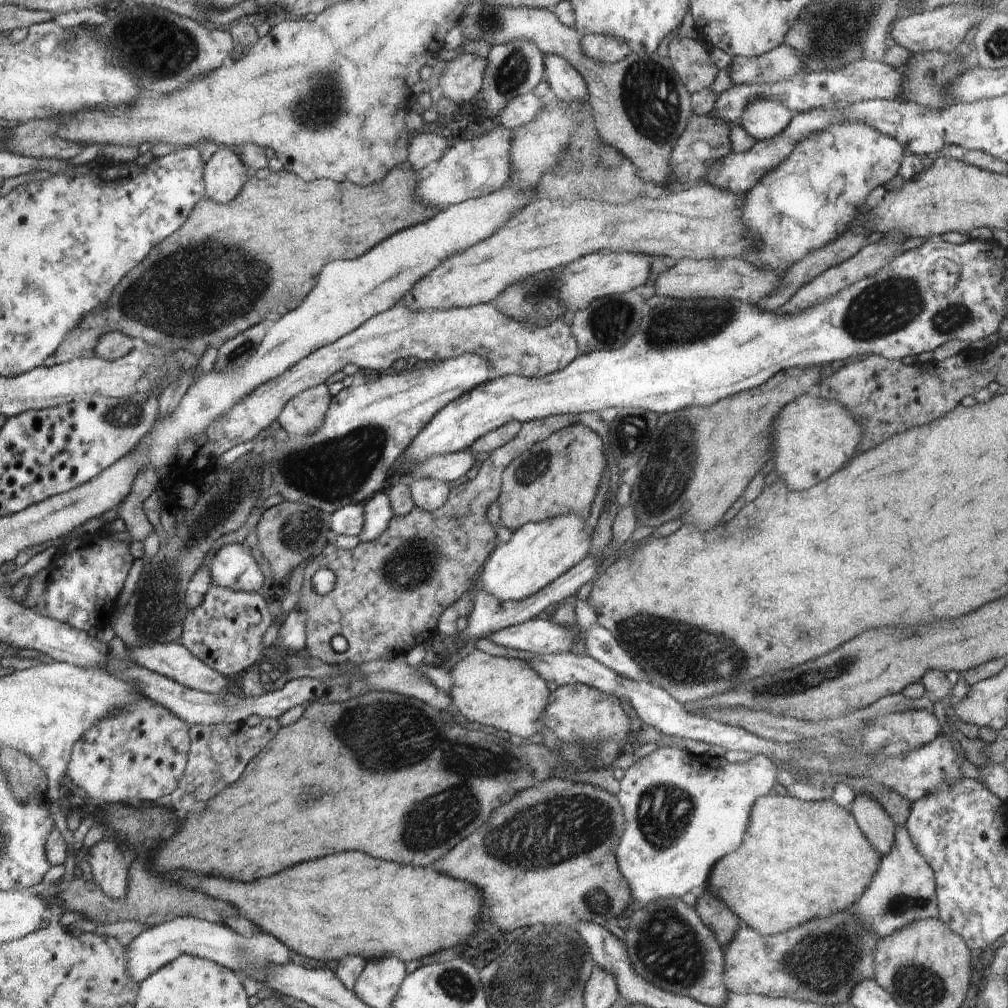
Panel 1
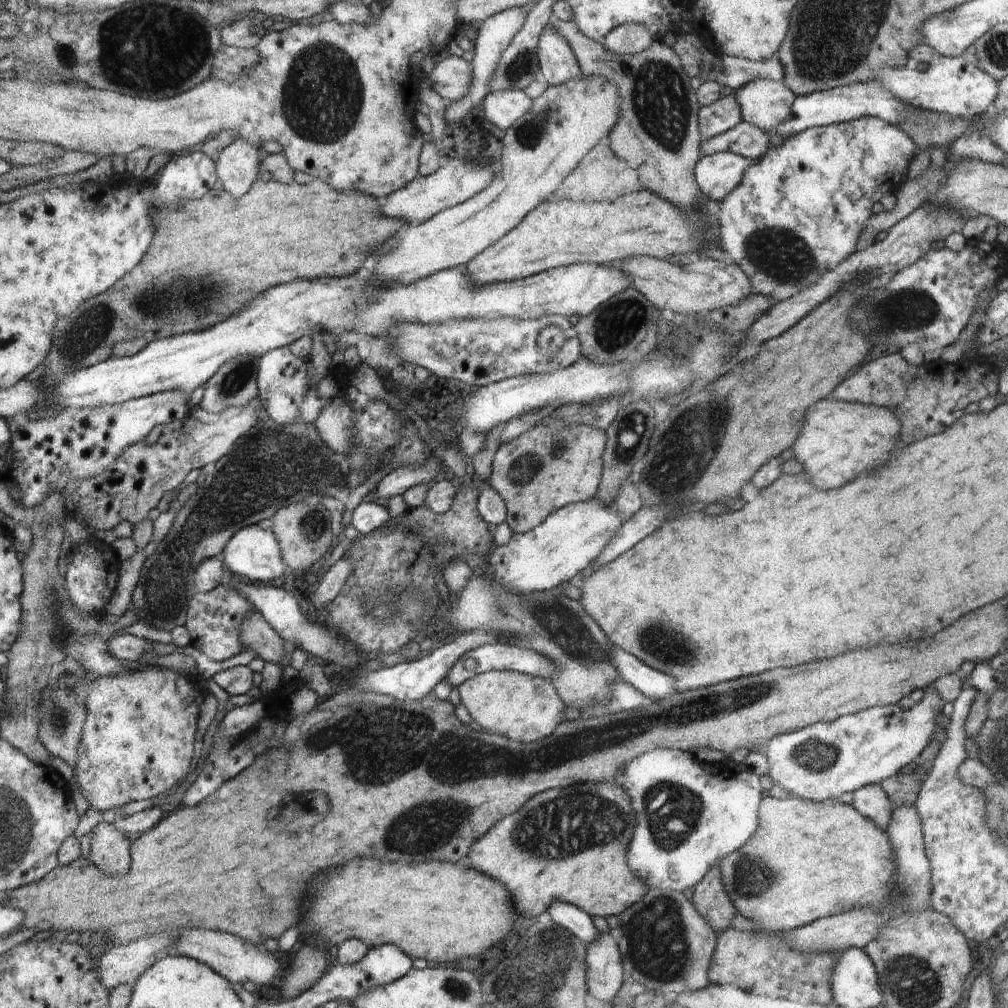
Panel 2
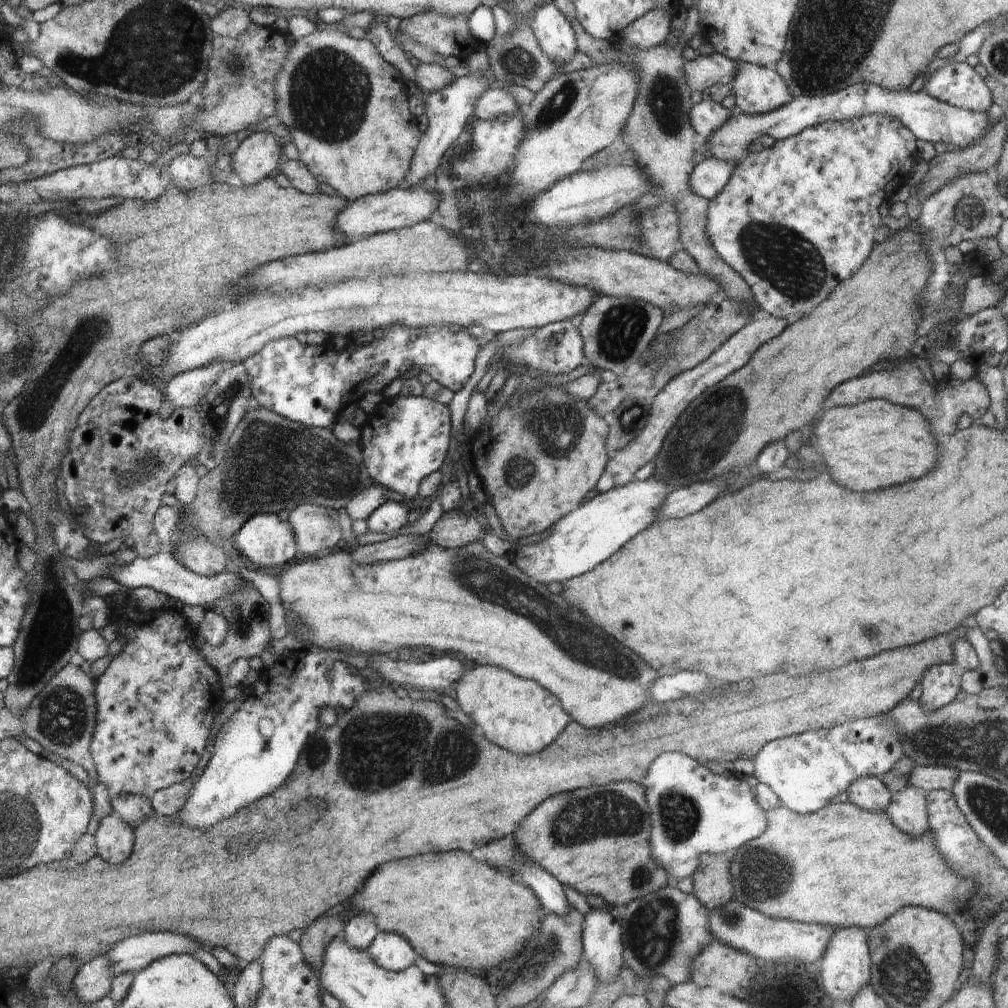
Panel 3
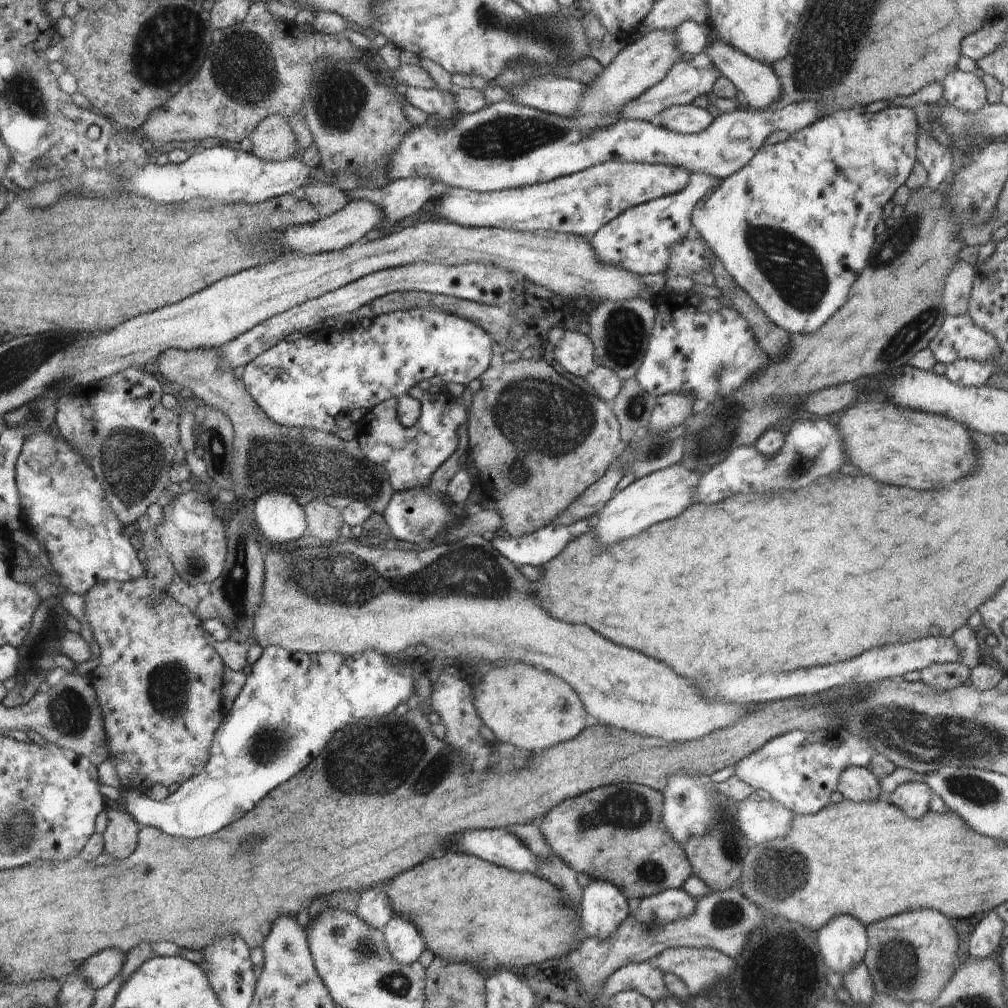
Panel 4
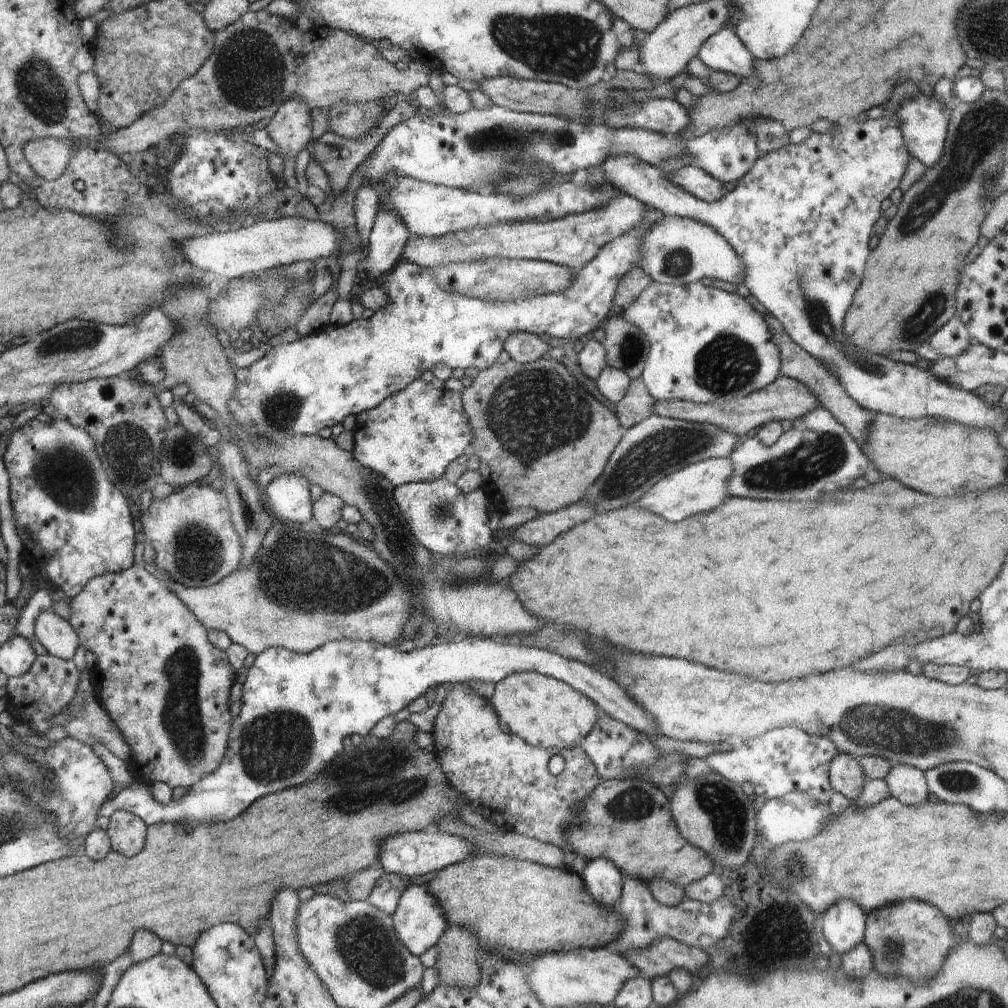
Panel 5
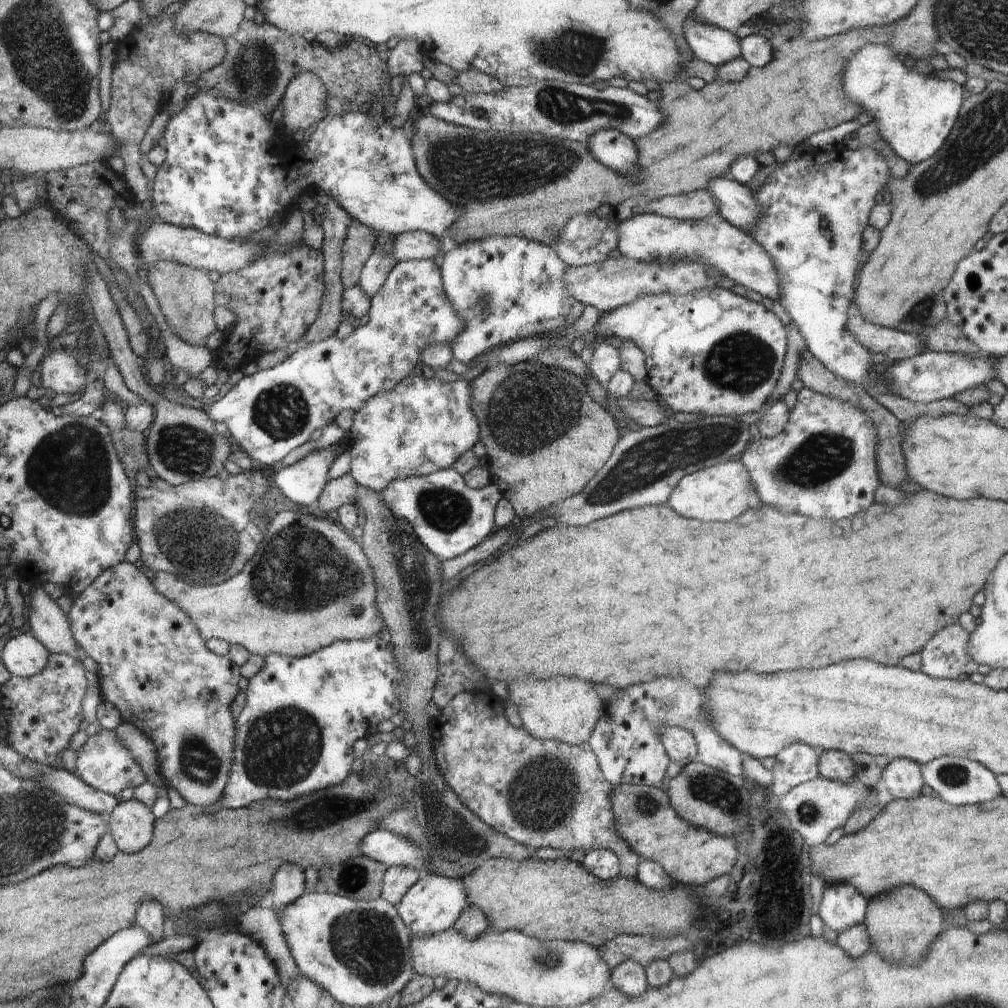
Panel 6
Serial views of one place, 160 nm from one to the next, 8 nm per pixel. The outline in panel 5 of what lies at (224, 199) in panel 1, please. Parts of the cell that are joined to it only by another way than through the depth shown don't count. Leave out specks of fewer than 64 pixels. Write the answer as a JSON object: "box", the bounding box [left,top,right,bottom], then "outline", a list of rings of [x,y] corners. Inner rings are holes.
{"box":[265,96,314,189],"outline":[[[292,96],[280,105],[265,128],[276,144],[286,152],[284,159],[284,185],[296,189],[296,155],[314,140],[311,110],[300,97]]]}

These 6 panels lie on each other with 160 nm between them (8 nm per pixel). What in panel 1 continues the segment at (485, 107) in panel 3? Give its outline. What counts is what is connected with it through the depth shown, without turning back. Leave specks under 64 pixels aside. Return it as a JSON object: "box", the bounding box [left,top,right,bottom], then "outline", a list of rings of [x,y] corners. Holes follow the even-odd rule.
{"box":[498,92,545,130],"outline":[[[533,92],[520,95],[511,100],[498,116],[500,124],[507,129],[515,130],[532,122],[542,108],[545,99],[538,98]]]}

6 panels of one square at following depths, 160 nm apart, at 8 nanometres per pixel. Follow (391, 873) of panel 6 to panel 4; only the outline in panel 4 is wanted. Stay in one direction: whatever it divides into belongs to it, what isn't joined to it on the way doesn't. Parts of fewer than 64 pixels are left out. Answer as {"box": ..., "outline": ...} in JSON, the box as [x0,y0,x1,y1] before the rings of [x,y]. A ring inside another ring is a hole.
{"box":[355,883,392,930],"outline":[[[382,883],[360,894],[355,913],[368,924],[368,928],[383,930],[392,919],[392,900],[388,898],[386,888],[386,883]]]}

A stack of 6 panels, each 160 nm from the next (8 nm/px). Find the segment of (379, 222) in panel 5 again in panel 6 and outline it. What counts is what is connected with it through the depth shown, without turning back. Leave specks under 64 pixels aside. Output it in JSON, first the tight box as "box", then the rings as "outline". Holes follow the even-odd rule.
{"box":[358,233,396,300],"outline":[[[379,233],[378,242],[370,258],[364,263],[361,270],[358,286],[366,296],[372,300],[379,292],[380,287],[386,282],[388,273],[396,266],[396,261],[389,255],[392,238],[389,234]]]}

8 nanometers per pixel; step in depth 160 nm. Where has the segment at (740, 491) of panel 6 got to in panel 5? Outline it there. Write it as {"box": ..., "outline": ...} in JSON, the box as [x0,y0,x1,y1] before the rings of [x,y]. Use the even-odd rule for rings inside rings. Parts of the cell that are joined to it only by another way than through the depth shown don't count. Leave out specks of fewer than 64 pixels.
{"box":[632,457,733,522],"outline":[[[729,457],[706,459],[665,476],[632,505],[646,507],[648,511],[664,516],[670,522],[680,522],[688,516],[710,512],[732,497],[728,490],[732,475],[733,464]]]}

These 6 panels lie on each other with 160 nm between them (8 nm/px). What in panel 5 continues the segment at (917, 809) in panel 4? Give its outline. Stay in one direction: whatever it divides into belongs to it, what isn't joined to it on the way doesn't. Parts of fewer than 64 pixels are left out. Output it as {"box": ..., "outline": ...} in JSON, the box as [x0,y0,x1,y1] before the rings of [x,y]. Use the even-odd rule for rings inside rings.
{"box":[883,764,929,805],"outline":[[[909,764],[894,765],[883,778],[890,796],[907,805],[928,800],[929,788],[923,771]]]}

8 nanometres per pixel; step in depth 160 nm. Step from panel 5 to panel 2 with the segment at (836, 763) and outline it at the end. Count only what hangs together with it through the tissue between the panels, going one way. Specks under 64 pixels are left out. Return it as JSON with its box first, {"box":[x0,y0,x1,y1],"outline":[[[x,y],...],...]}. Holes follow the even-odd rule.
{"box":[852,783,894,831],"outline":[[[879,783],[863,786],[853,793],[852,806],[865,816],[871,818],[883,831],[887,830],[894,804]]]}

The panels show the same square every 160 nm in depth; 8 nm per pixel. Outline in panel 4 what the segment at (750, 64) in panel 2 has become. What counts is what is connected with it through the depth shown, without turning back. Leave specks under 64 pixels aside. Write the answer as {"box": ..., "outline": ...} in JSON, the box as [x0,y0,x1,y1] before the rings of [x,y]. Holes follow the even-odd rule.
{"box":[618,51,720,123],"outline":[[[705,51],[694,56],[687,56],[674,62],[674,66],[668,70],[668,74],[664,76],[654,87],[648,88],[648,91],[640,94],[638,98],[626,102],[622,106],[622,110],[618,112],[620,119],[647,121],[656,123],[662,112],[672,106],[690,105],[694,99],[703,94],[708,95],[716,80],[720,78],[720,70],[716,64],[712,62],[710,56]]]}

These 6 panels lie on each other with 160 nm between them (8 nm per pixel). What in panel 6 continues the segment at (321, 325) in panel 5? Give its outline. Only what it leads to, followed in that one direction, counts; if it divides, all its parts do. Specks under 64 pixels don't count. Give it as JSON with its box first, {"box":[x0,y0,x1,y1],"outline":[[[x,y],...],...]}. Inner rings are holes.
{"box":[341,218,376,289],"outline":[[[351,218],[342,249],[341,283],[344,289],[359,284],[361,270],[375,249],[376,232]]]}

